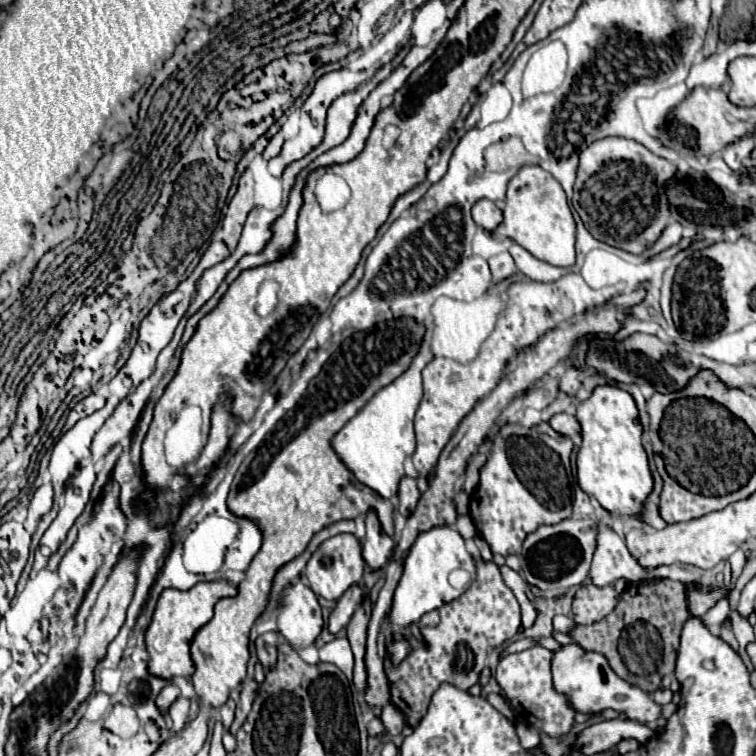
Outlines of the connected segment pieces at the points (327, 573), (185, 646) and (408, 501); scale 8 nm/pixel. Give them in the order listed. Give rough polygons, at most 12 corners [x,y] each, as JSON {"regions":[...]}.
{"regions":[[[337,535],[307,563],[315,595],[339,599],[363,583],[359,539]],[[227,579],[165,589],[145,633],[149,673],[191,677],[191,639],[215,603]],[[403,477],[399,483],[399,513],[411,515],[419,503],[417,481]]]}

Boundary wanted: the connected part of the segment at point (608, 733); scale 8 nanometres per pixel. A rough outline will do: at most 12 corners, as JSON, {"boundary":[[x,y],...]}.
{"boundary":[[633,719],[587,727],[575,747],[585,755],[609,751],[623,739],[645,745],[653,731]]}

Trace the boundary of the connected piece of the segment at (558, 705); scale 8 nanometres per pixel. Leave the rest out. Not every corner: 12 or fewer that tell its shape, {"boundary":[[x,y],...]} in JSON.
{"boundary":[[551,655],[501,659],[497,683],[519,721],[563,737],[577,711],[555,691]]}

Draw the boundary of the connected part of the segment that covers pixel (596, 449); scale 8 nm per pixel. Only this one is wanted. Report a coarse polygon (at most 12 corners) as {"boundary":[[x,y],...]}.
{"boundary":[[597,387],[577,405],[579,487],[641,519],[653,491],[633,397]]}

